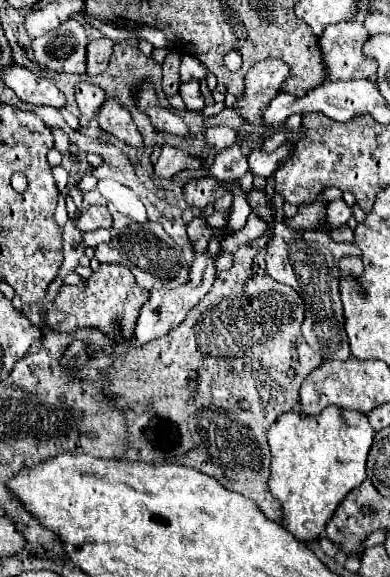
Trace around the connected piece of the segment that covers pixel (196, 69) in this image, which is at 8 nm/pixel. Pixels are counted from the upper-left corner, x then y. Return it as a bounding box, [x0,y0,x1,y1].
[179,54,207,82]

